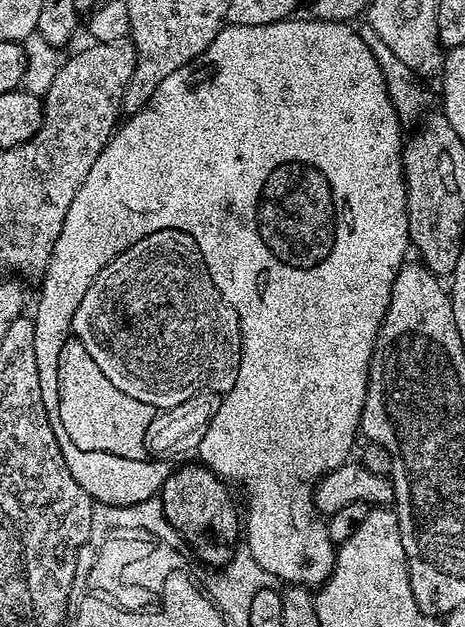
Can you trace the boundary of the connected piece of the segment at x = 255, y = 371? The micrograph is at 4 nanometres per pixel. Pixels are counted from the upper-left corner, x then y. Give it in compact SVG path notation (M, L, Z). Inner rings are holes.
M315 16L300 17L284 18L270 24L226 27L218 32L218 36L214 36L206 52L199 54L190 64L178 68L178 72L170 72L170 76L166 76L166 80L158 84L158 92L154 92L152 99L138 113L127 115L126 120L119 123L106 148L102 148L98 160L94 160L94 168L90 168L86 180L82 180L82 188L78 188L78 196L74 196L70 212L66 212L66 220L54 244L50 264L39 283L40 299L36 302L36 314L34 313L34 357L38 359L38 385L42 388L42 404L46 404L46 416L50 420L50 428L54 428L54 436L58 436L58 448L62 448L66 468L70 468L70 476L74 476L74 480L82 484L93 503L134 505L157 497L160 487L170 473L170 466L166 463L150 462L147 457L128 460L125 456L110 455L102 451L83 451L70 440L59 411L58 356L73 333L74 314L96 276L102 276L102 272L110 268L116 260L120 260L132 248L156 234L164 231L192 234L201 249L202 259L212 282L237 313L241 326L241 367L238 368L234 388L219 399L220 407L211 411L206 432L198 443L199 461L210 467L225 482L237 482L244 489L244 494L248 497L248 518L246 514L242 522L246 542L248 538L246 550L262 569L272 575L273 579L281 578L284 584L319 588L332 575L337 547L328 535L327 521L316 508L314 487L324 475L353 457L352 445L358 439L362 404L366 404L368 369L374 344L386 316L386 308L390 304L394 280L409 257L410 239L406 208L408 189L404 183L406 134L400 131L401 118L387 94L386 80L383 79L382 69L375 59L369 39L365 36L363 38L358 31L351 30L353 27L347 22L324 22Z

